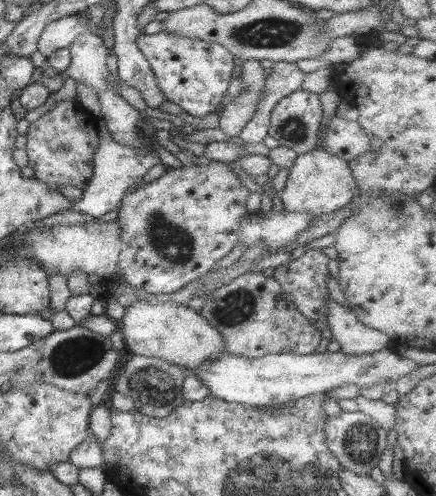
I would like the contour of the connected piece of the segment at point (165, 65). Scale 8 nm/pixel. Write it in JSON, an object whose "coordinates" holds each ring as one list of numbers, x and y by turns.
{"coordinates":[[163,31,152,35,139,34,136,42,155,74,159,90,169,103,179,104,191,116,205,118,219,104,226,102,235,64,233,54,224,46]]}

